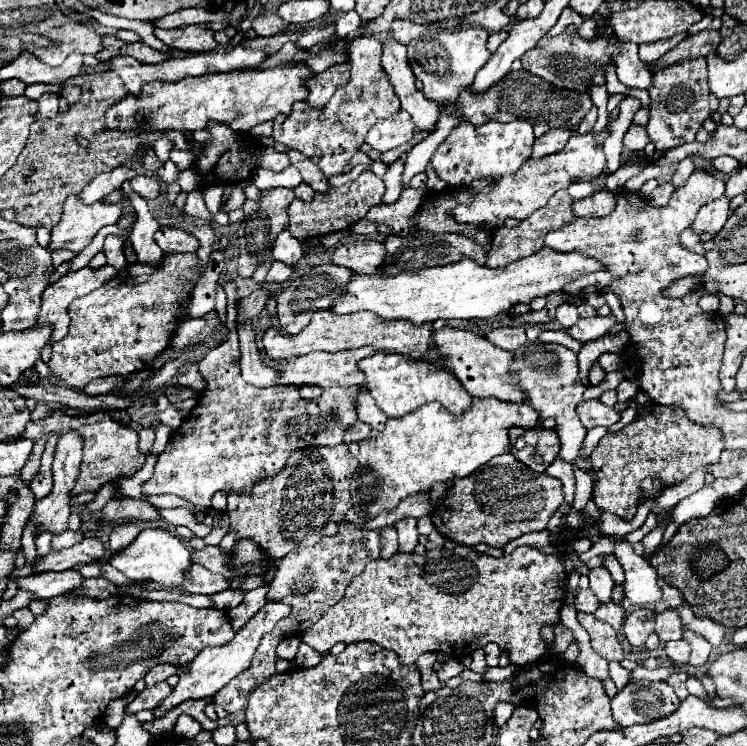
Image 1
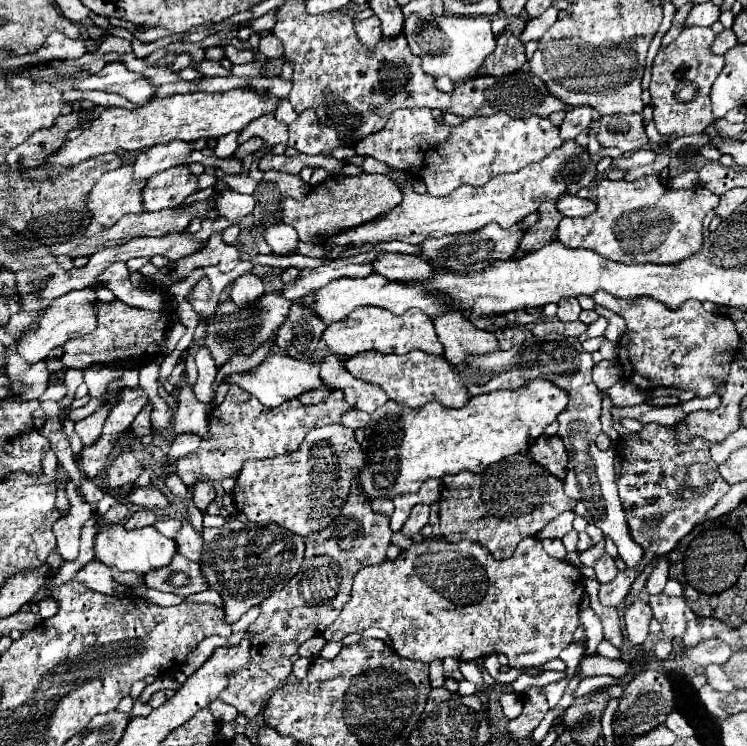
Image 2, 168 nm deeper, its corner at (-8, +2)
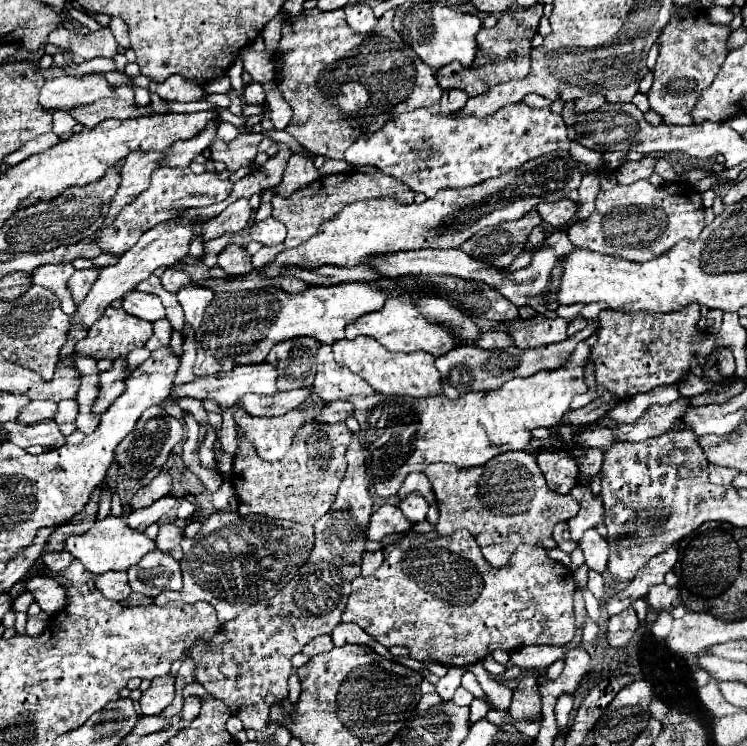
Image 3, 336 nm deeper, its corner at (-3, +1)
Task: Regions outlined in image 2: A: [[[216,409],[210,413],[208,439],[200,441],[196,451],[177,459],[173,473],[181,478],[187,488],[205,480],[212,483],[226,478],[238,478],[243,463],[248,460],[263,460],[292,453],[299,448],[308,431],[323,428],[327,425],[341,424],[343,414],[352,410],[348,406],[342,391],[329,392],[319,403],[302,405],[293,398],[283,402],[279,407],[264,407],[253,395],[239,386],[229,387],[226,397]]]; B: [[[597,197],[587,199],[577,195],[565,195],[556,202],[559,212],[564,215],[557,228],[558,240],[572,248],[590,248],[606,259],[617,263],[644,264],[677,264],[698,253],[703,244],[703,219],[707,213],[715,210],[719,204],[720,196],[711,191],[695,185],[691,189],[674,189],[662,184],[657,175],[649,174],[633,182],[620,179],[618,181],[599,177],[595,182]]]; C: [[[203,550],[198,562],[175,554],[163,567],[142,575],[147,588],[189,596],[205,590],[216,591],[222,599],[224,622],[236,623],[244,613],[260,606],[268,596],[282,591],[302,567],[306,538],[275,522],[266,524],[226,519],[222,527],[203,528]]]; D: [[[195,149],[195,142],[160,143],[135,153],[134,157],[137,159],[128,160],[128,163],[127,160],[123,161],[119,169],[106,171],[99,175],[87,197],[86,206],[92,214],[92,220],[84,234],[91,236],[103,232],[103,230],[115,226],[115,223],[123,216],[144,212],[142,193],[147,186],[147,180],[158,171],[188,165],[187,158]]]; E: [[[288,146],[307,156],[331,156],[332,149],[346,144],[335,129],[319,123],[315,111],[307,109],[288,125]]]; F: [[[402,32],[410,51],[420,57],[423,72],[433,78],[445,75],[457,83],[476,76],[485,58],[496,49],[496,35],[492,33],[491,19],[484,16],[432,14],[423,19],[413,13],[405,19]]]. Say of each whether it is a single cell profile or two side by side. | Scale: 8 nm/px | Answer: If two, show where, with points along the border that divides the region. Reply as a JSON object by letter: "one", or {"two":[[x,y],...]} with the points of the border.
{"A":"one","B":{"two":[[594,198],[596,206],[589,214],[581,217],[564,217]]},"C":{"two":[[198,562],[199,572],[208,589]]},"D":{"two":[[132,161],[133,176],[137,179],[146,180]]},"E":"one","F":"one"}

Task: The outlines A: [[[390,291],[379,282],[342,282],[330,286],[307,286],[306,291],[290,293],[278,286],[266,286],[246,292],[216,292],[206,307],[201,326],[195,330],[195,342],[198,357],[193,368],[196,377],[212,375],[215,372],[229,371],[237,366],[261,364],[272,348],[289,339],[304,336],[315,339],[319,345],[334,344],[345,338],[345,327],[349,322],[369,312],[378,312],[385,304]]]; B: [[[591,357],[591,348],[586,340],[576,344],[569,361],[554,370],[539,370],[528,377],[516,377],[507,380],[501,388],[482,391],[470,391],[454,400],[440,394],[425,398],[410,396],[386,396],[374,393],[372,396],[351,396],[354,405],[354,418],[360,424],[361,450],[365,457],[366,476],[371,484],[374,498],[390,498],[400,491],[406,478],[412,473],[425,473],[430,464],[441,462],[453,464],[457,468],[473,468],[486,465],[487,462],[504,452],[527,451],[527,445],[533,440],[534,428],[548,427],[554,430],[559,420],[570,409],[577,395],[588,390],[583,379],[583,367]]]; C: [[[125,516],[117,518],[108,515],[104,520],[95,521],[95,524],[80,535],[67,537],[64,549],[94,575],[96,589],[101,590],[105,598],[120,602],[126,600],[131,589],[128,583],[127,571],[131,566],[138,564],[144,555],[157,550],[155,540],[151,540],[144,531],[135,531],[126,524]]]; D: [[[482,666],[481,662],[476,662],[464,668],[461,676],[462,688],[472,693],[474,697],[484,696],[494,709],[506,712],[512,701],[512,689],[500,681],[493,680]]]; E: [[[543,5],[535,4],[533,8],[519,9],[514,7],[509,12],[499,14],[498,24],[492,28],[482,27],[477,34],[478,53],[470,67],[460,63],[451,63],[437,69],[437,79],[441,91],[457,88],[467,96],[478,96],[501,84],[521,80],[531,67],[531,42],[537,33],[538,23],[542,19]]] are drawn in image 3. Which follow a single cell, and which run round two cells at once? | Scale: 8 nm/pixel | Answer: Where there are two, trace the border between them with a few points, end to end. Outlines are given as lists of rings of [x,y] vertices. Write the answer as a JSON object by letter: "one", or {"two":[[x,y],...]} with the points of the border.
{"A":"one","B":"one","C":{"two":[[126,573],[108,570],[95,575]]},"D":{"two":[[469,667],[475,675],[483,695]]},"E":"one"}

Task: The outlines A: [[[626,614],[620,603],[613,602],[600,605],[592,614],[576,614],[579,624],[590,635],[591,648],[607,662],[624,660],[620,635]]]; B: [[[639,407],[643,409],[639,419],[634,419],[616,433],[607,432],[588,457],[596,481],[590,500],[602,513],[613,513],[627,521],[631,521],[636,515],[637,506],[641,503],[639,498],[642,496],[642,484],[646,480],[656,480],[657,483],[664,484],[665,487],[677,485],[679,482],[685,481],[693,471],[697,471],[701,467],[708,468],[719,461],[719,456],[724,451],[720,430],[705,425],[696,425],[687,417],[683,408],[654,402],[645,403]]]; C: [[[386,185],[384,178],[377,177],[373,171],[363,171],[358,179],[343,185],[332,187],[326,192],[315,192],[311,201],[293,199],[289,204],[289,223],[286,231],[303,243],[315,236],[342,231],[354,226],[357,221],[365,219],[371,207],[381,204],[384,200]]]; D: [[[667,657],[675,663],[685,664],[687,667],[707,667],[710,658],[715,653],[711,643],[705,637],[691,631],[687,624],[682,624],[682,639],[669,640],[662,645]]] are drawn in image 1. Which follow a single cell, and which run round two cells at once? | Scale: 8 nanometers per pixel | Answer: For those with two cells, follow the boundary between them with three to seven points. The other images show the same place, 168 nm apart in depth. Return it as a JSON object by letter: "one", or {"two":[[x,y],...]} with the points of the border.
{"A":{"two":[[591,614],[598,620],[607,622],[619,635]]},"B":"one","C":"one","D":{"two":[[682,639],[687,642],[690,649],[687,665]]}}

